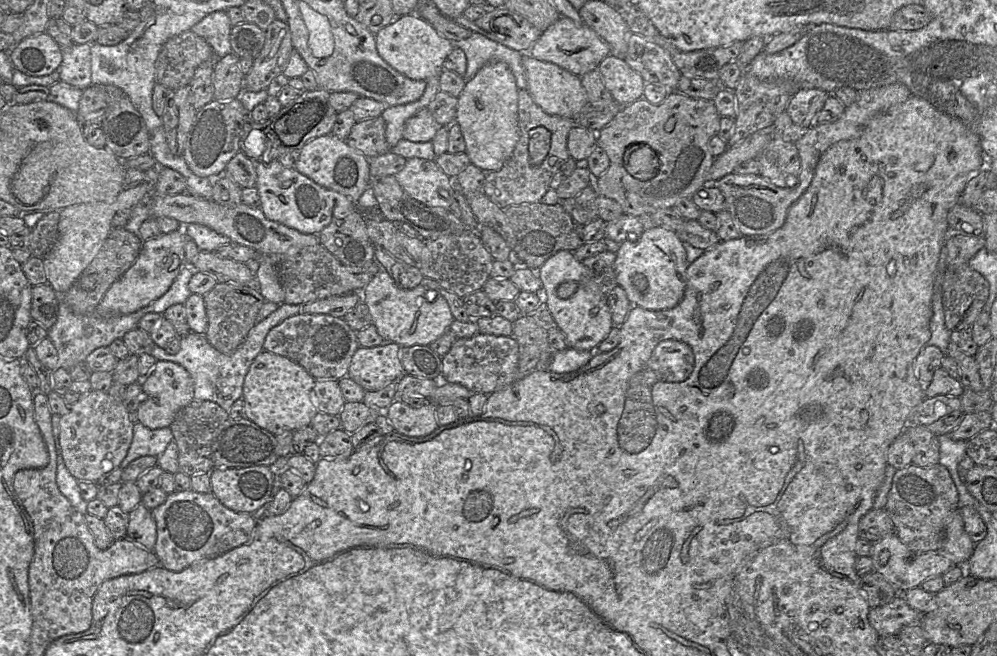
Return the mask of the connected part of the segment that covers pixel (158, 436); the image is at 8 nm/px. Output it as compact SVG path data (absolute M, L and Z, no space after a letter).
M135 422L131 445L119 468L125 469L131 461L142 456L158 457L173 439L170 427L149 429Z

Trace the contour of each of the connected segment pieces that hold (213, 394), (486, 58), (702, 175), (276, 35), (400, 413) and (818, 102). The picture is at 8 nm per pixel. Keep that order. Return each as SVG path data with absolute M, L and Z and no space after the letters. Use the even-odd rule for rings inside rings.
M280 304L276 311L257 323L249 331L245 341L232 354L219 352L208 342L205 334L191 331L181 337L181 348L177 354L170 355L163 348L154 346L151 355L157 361L175 362L190 373L194 380L194 400L215 402L229 413L233 403L243 396L245 377L255 357L264 350L264 341L268 332L285 319L301 313L301 306Z
M476 32L466 39L452 43L454 47L460 48L465 53L467 60L467 69L463 76L465 81L472 79L477 71L488 62L502 61L513 73L517 88L527 89L528 82L523 64L524 53Z
M677 91L670 92L659 104L652 104L641 98L630 105L622 106L613 120L596 133L597 145L605 151L609 159L608 169L596 178L596 195L616 201L624 214L634 217L651 215L663 208L672 208L684 198L692 199L693 194L707 181L707 175L715 159L709 151L708 142L717 135L720 118L713 100L695 99ZM636 143L648 145L659 158L657 174L650 180L640 181L631 176L624 167L624 153L629 146Z
M275 19L264 32L263 48L244 77L243 89L247 91L259 92L267 89L271 81L283 72L294 49L287 23Z
M395 399L384 411L394 431L405 436L421 437L432 433L439 426L436 407L430 399L419 408L413 408Z
M800 89L790 99L786 112L795 124L809 128L815 122L815 116L822 109L828 96L829 93L821 89Z

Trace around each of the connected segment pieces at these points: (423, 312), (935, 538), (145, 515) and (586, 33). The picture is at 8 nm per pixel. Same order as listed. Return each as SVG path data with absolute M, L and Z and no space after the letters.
M381 269L362 291L362 301L367 305L372 324L385 342L394 342L400 347L430 345L448 329L454 317L449 304L440 294L433 302L426 300L430 288L418 285L413 289L398 286L385 269Z
M940 463L930 467L910 464L896 470L885 509L895 526L895 533L914 553L938 551L953 513L959 509L959 494L946 467Z
M142 503L129 514L127 538L149 551L153 551L157 539L157 526L152 512Z
M561 16L557 22L541 33L527 53L538 60L556 64L582 77L596 70L601 61L611 53L611 49L609 44L586 24L576 24L570 18Z

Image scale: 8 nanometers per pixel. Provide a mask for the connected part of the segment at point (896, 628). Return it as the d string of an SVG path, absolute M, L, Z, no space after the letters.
M902 595L889 603L869 609L868 620L879 637L896 636L902 628L920 625L923 615L912 609Z

